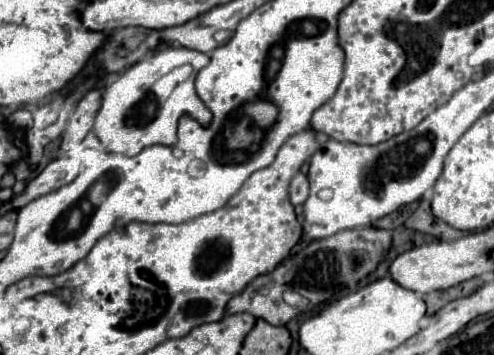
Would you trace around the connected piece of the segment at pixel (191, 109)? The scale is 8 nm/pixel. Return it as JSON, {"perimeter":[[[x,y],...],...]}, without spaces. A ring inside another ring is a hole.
{"perimeter":[[[167,47],[159,49],[159,53],[153,53],[151,57],[145,57],[139,61],[139,65],[131,65],[131,69],[125,69],[103,93],[103,103],[95,119],[95,135],[105,143],[105,147],[113,153],[121,153],[127,157],[133,157],[141,153],[149,145],[175,145],[177,141],[177,121],[183,113],[189,113],[193,119],[197,119],[201,125],[207,125],[211,121],[209,109],[203,105],[203,101],[195,93],[195,75],[209,63],[209,55],[187,49],[187,47]],[[179,65],[193,65],[193,75],[175,87],[175,91],[169,95],[165,105],[161,105],[155,113],[147,113],[141,109],[141,91],[149,89],[159,77],[167,75]]]}

